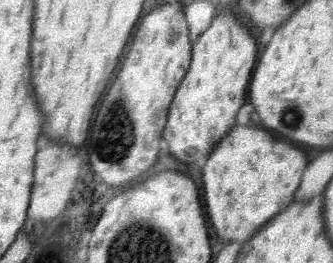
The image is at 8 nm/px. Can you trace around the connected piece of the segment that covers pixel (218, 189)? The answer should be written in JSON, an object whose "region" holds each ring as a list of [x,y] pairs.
{"region":[[[234,127],[228,132],[226,139],[219,140],[213,151],[214,153],[207,157],[208,161],[204,160],[202,171],[208,219],[216,230],[218,239],[244,244],[264,226],[264,223],[290,205],[292,195],[298,189],[304,169],[308,165],[308,159],[302,149],[296,149],[286,141],[274,141],[270,131],[256,127]]]}

